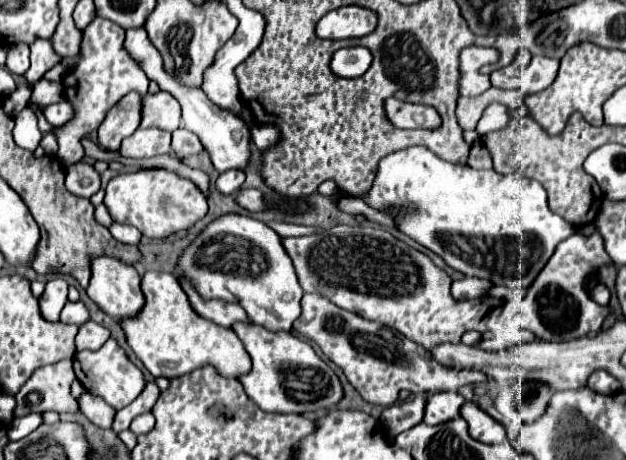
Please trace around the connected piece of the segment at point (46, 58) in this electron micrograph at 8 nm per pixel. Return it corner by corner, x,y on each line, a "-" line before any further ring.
36,39
36,43
30,45
30,69
26,71
26,79
30,83
36,83
44,77
46,71
50,71
54,65
58,65
62,57
54,51
50,39

